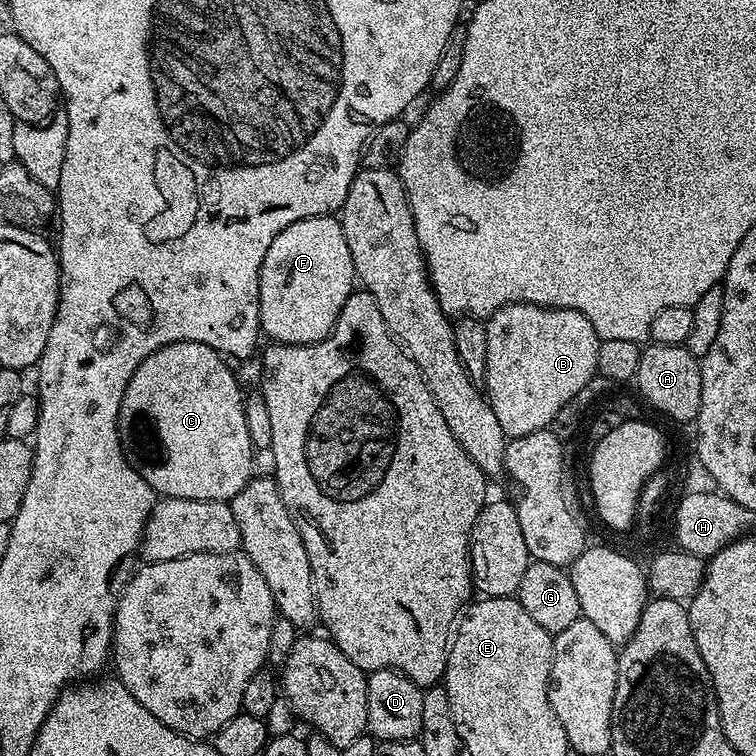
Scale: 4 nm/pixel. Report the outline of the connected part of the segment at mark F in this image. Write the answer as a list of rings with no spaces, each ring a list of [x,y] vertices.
[[[335,215],[302,218],[282,230],[270,242],[260,267],[260,331],[277,344],[319,344],[326,339],[354,290],[356,271],[346,246],[346,234]]]

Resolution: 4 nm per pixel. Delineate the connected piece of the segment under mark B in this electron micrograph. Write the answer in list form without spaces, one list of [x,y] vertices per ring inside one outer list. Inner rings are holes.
[[[510,303],[487,317],[483,387],[509,438],[548,428],[558,410],[597,375],[600,337],[573,308]],[[488,387],[488,388],[487,388]]]

